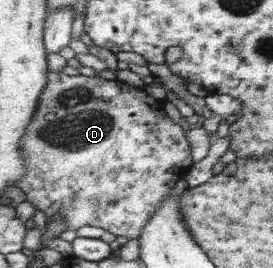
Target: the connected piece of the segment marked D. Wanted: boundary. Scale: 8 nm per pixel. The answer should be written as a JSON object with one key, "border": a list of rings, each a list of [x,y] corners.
{"border":[[[50,71],[48,73],[49,81],[45,86],[41,96],[40,106],[33,116],[32,122],[28,125],[26,136],[21,142],[21,149],[27,160],[26,174],[16,183],[21,191],[26,195],[26,201],[34,204],[36,210],[44,212],[47,222],[52,218],[60,216],[66,222],[66,230],[78,231],[80,228],[92,226],[102,228],[116,236],[124,236],[128,239],[138,239],[143,233],[144,228],[150,223],[152,215],[158,212],[164,199],[172,194],[173,188],[177,186],[180,179],[195,164],[192,154],[190,154],[190,140],[188,134],[184,135],[184,128],[168,117],[164,110],[165,100],[153,98],[144,91],[144,88],[138,89],[136,86],[120,82],[118,79],[107,80],[98,75],[83,76],[82,74],[70,76],[61,71]]]}

